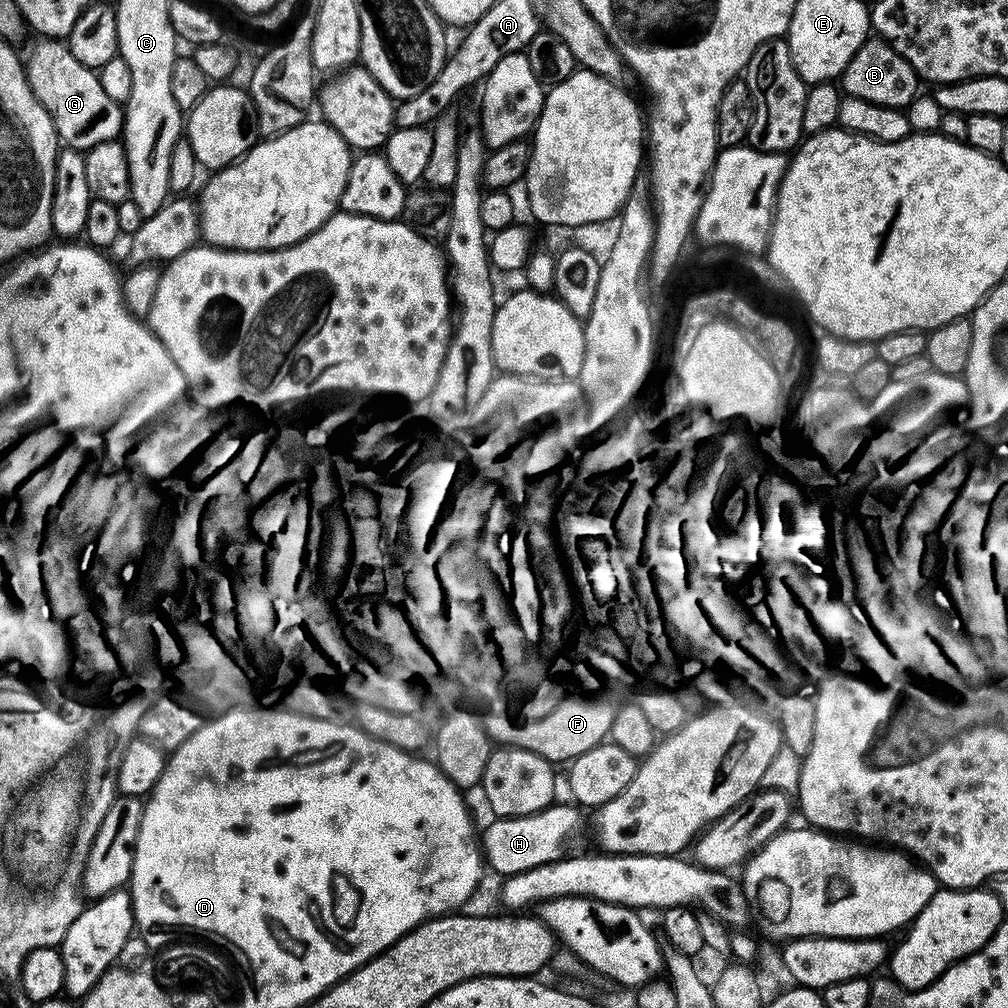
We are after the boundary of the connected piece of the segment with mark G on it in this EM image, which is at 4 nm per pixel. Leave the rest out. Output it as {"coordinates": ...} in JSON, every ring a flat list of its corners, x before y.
{"coordinates":[[40,38,35,42,37,44,28,52,28,60,26,56,28,84,38,98,38,102,50,114,56,127,57,137,67,147,77,150,87,150,102,142,117,139,124,130,124,110,121,101,110,98,110,94,106,94,106,90,102,90,99,75,93,69,82,66,82,62,78,62,78,58,74,58,74,54,70,54,67,43,56,38]]}

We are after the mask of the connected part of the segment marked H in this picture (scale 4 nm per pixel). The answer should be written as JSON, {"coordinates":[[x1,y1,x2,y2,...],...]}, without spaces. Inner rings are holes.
{"coordinates":[[553,804,534,815,497,817,490,821,492,823,480,836,481,849,489,869,507,878,534,866,563,859,568,850,566,844,579,830,582,818,575,805,559,804]]}

